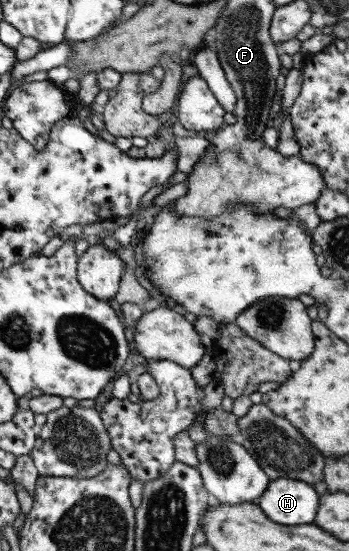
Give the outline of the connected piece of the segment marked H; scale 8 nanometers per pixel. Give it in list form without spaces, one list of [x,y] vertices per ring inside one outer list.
[[[276,478],[254,502],[276,524],[298,526],[313,524],[319,494],[300,480]]]

